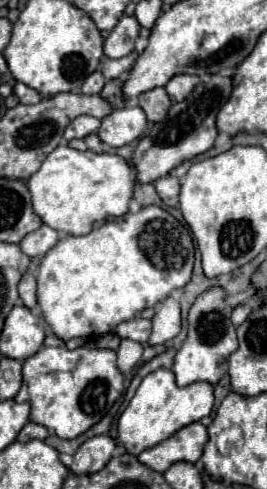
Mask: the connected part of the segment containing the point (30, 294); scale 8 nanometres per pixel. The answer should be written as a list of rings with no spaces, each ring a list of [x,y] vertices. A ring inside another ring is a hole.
[[[26,273],[18,285],[18,291],[20,291],[20,299],[22,303],[32,309],[36,305],[36,277]]]

